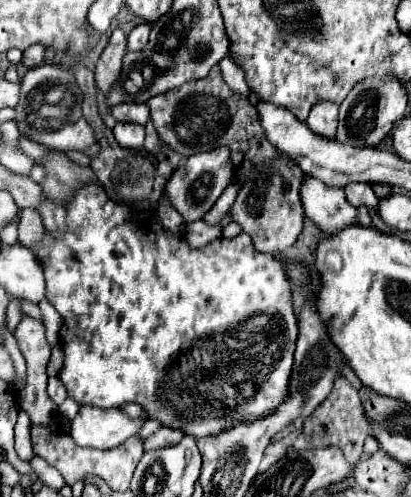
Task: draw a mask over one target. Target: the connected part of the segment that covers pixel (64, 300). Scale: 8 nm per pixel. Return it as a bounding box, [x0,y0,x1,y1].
[38,183,298,437]

